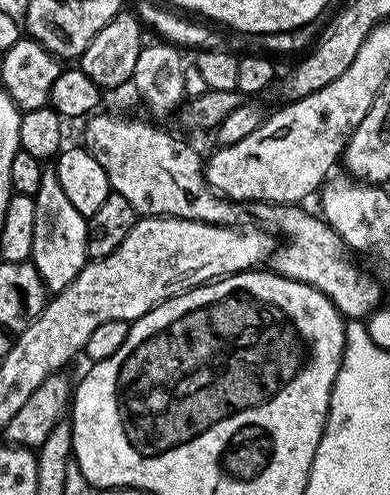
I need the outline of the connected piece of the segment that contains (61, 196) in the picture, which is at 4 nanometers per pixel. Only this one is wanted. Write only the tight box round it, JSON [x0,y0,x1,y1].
[30,169,88,292]

